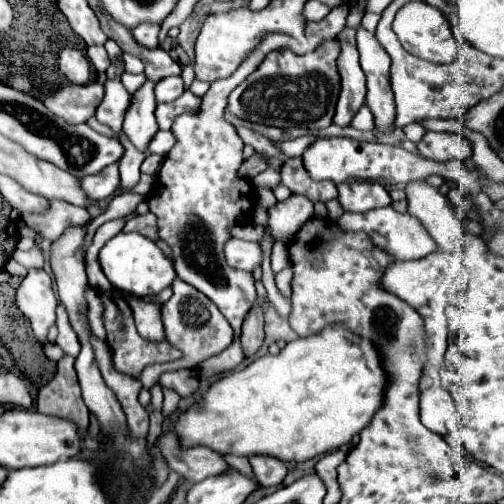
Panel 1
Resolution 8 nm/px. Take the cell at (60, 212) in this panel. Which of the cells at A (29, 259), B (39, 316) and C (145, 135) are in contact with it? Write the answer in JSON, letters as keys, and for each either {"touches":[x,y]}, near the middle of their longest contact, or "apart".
{"A":{"touches":[42,252]},"B":{"touches":[46,272]},"C":"apart"}

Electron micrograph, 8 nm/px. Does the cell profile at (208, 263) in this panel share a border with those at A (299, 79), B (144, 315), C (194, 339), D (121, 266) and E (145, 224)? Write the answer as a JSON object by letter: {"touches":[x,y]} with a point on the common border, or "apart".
{"A":{"touches":[266,55]},"B":"apart","C":{"touches":[210,301]},"D":{"touches":[173,268]},"E":{"touches":[156,222]}}

